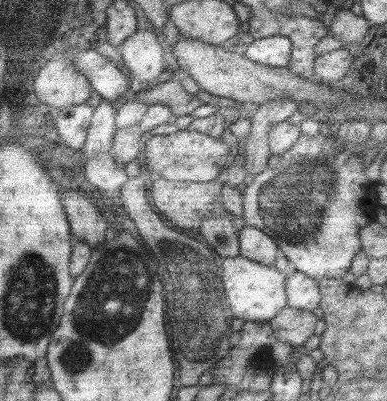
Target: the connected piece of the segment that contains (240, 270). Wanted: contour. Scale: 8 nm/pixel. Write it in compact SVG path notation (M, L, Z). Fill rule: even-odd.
M238 254L234 258L222 259L218 276L223 288L223 298L235 318L250 322L267 322L274 318L276 312L287 306L284 292L286 273L278 271L273 266L258 264Z

